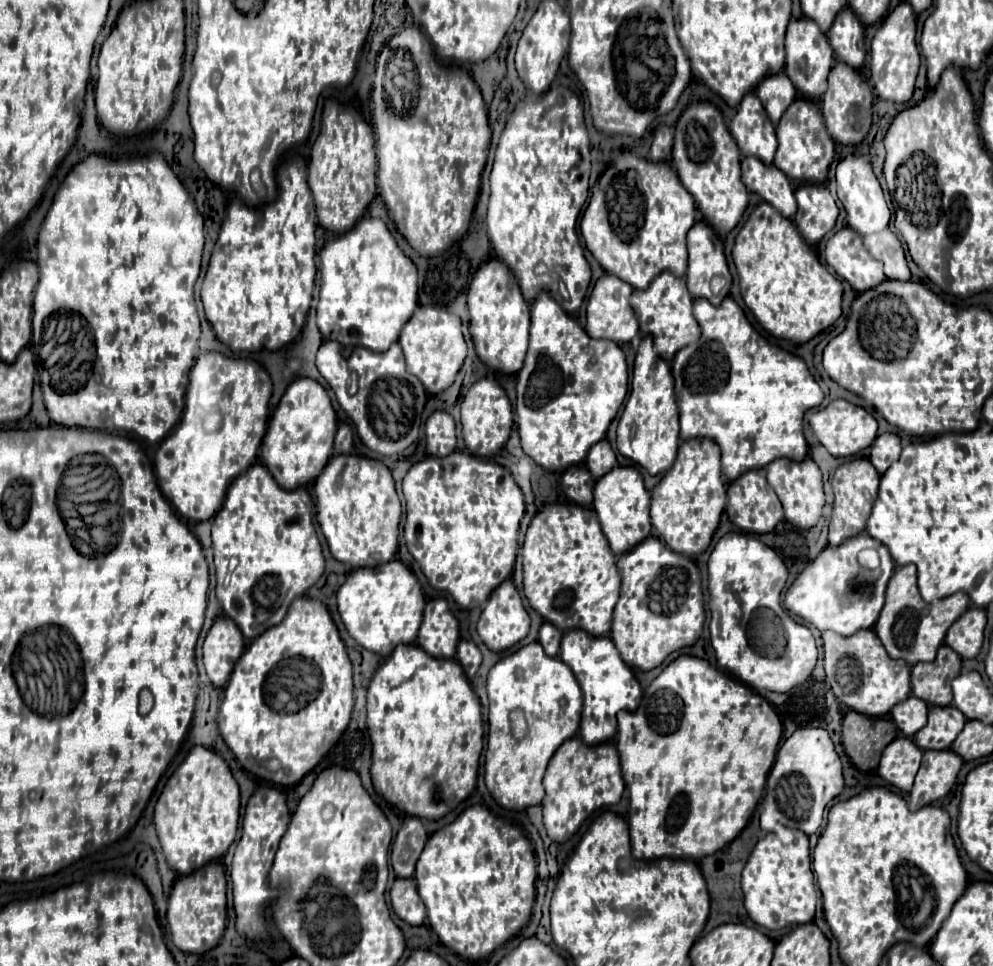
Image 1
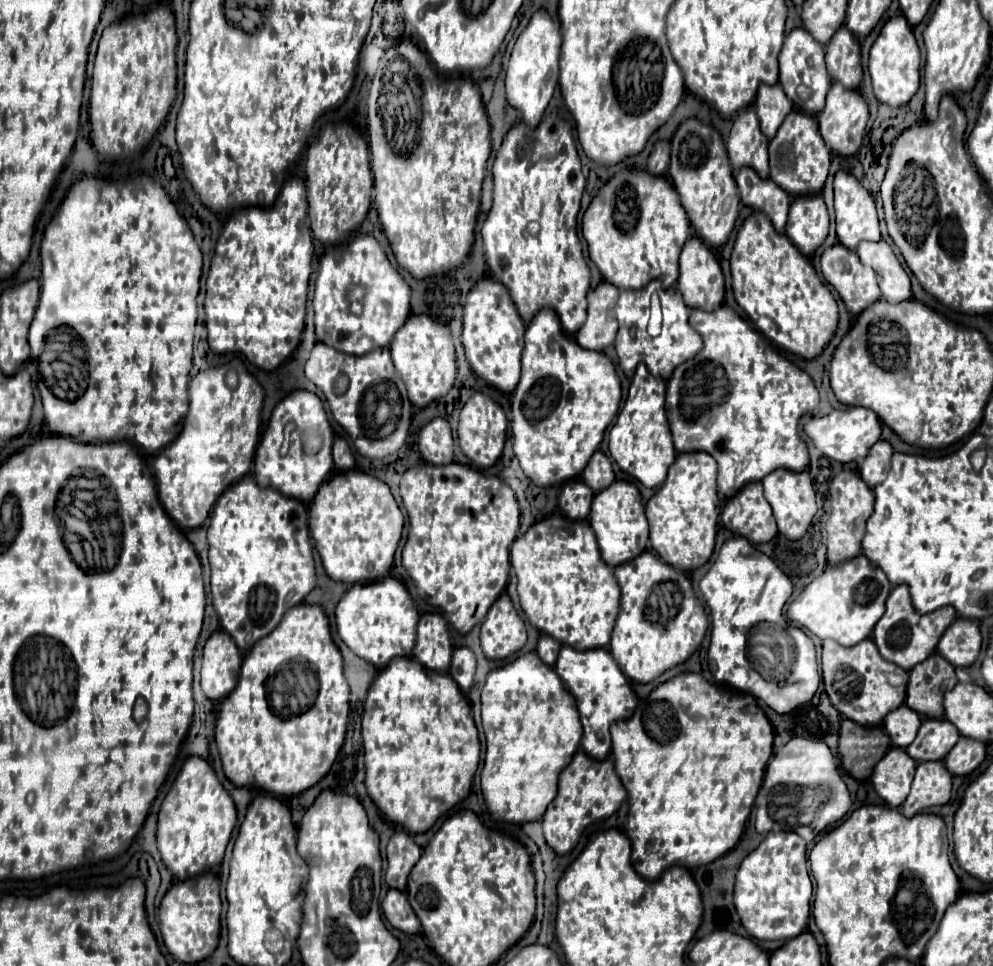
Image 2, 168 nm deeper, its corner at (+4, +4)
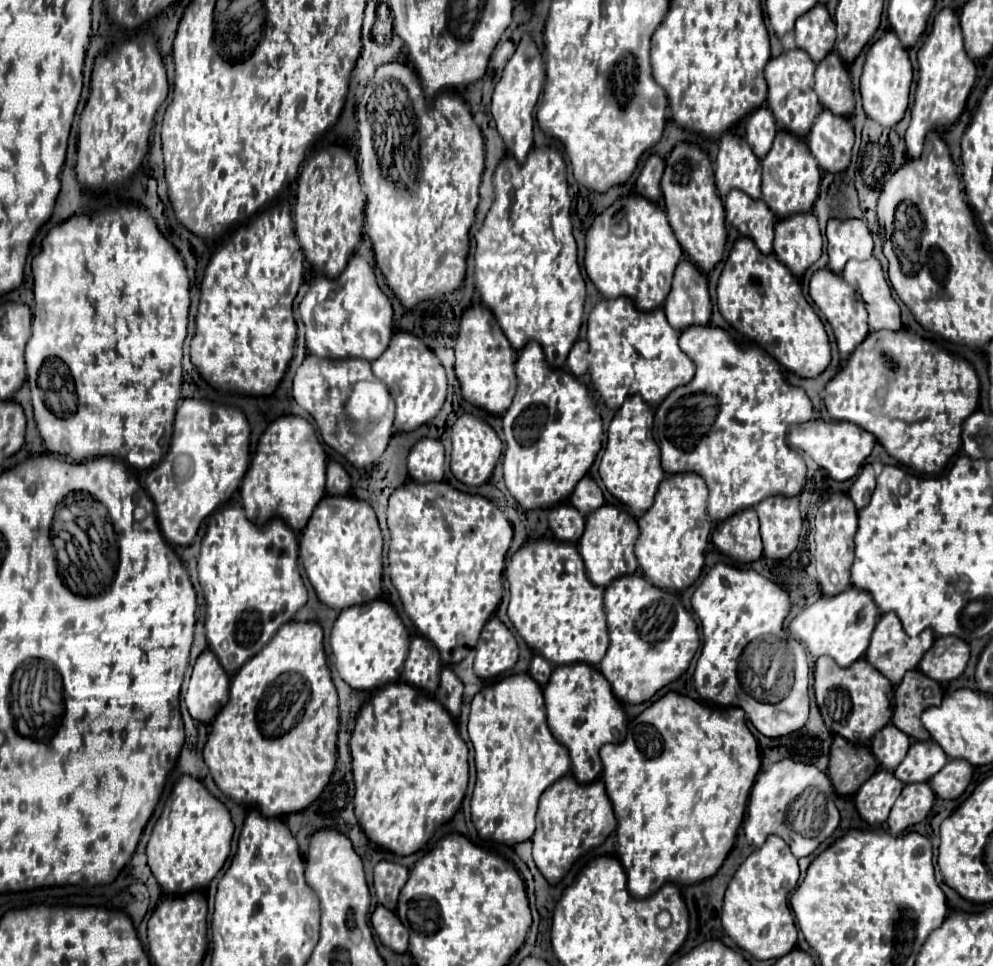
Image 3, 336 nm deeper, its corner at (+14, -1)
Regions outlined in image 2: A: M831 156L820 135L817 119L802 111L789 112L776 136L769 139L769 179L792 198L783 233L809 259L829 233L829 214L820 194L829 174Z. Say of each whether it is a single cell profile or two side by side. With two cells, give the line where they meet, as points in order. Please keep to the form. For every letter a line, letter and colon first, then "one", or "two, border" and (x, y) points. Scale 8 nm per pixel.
A: two, border (819, 195), (798, 195), (792, 198)

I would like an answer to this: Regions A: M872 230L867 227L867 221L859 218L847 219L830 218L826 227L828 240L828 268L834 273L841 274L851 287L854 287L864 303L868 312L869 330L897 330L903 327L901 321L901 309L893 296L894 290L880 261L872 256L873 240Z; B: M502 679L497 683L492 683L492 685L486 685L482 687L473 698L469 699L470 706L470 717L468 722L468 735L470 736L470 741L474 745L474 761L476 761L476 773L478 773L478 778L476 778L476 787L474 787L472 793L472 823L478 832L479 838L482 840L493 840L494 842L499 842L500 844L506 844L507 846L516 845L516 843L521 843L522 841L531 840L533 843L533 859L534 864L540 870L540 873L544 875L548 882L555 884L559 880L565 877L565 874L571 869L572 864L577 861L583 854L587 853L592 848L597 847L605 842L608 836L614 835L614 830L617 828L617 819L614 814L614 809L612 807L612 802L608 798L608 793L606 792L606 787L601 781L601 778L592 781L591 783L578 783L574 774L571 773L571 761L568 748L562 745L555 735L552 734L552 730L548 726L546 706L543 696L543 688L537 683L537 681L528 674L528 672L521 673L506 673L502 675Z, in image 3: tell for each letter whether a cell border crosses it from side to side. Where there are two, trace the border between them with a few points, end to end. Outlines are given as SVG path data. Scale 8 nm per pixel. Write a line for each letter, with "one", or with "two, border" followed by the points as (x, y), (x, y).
A: two, border (872, 257), (850, 259), (844, 265), (841, 274)
B: two, border (570, 772), (560, 776), (539, 797), (535, 814), (535, 828), (530, 837), (531, 839)

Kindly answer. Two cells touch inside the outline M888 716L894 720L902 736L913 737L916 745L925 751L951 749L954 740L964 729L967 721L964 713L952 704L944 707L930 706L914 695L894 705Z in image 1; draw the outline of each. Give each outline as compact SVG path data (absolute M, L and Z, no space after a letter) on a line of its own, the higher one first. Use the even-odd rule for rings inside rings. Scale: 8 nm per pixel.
M910 695L906 700L898 702L889 712L902 736L913 737L927 722L928 703L917 696Z
M930 706L927 722L913 740L922 750L951 749L954 740L964 729L967 718L956 706Z

